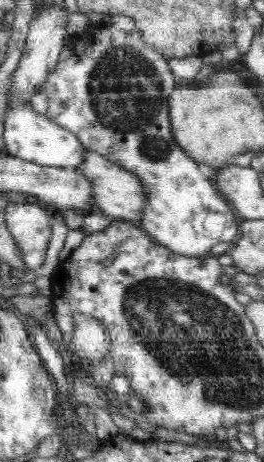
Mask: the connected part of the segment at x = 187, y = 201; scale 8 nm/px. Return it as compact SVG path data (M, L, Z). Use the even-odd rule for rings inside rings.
M89 26L82 34L69 34L55 69L46 79L31 105L39 115L71 130L88 151L94 151L107 161L133 170L147 186L147 205L137 224L152 239L181 255L203 255L220 241L236 239L240 223L235 219L209 173L195 163L173 140L168 119L168 101L175 87L175 76L165 59L139 35L139 30L124 31L113 26Z

